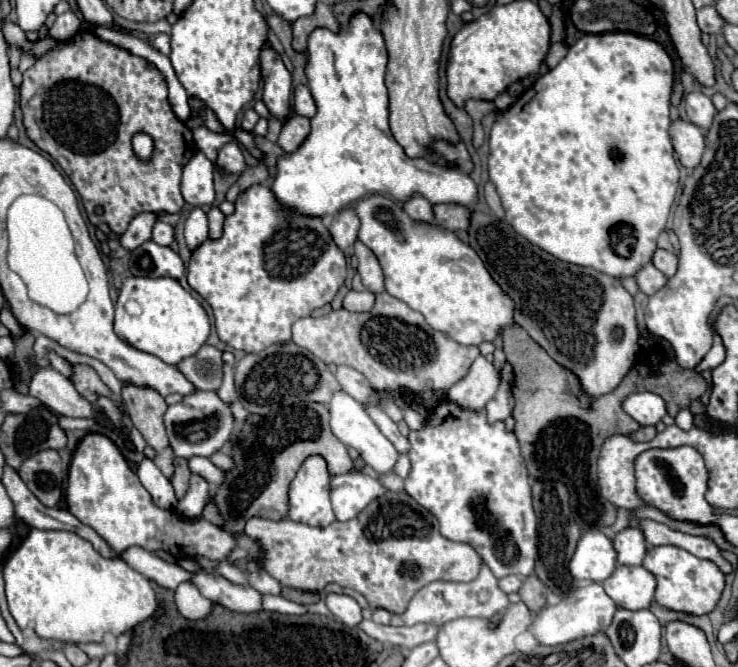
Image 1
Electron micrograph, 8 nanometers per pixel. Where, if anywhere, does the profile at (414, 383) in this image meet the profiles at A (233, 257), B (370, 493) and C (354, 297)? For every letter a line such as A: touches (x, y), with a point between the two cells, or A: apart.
A: touches (294, 322)
B: apart
C: touches (360, 311)

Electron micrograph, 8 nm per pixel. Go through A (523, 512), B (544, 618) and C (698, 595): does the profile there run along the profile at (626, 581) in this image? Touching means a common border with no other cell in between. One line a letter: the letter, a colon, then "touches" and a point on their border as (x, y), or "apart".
A: apart
B: touches (609, 595)
C: touches (654, 577)

